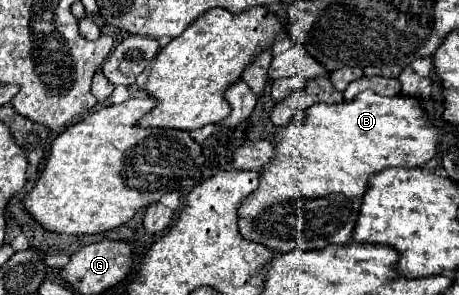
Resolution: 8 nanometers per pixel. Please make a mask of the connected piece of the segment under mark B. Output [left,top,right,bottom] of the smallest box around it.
[238,91,442,253]

